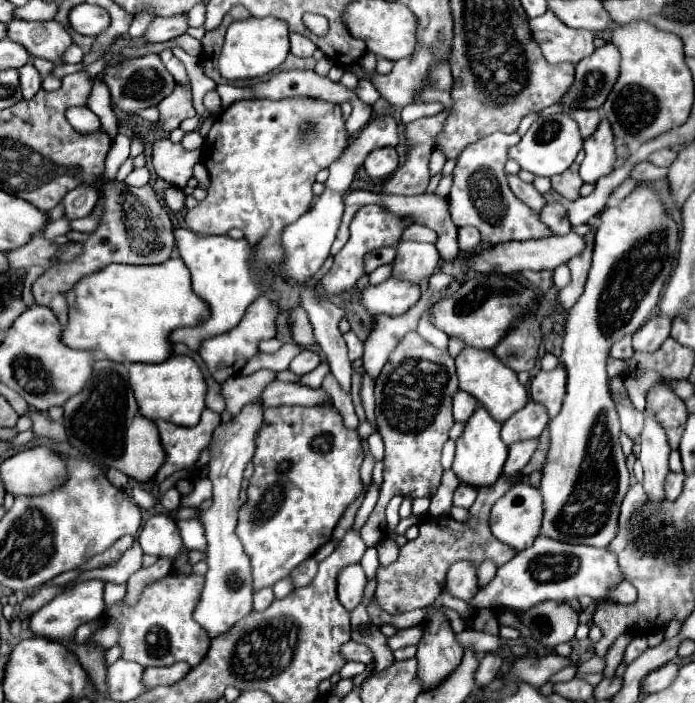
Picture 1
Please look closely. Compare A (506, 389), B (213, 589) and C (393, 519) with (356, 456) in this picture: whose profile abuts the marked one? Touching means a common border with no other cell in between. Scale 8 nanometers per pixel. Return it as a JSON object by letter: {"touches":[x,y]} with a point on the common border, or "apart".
{"A":"apart","B":{"touches":[243,548]},"C":"apart"}

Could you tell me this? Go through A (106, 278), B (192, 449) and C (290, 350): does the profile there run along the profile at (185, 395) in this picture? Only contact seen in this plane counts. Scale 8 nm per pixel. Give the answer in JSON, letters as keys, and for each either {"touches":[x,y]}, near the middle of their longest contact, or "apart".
{"A":{"touches":[150,362]},"B":{"touches":[179,425]},"C":"apart"}

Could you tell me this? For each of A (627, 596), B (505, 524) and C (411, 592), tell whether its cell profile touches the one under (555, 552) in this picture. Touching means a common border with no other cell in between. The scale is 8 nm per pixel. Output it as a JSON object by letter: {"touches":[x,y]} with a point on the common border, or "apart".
{"A":{"touches":[614,587]},"B":{"touches":[531,545]},"C":{"touches":[507,561]}}

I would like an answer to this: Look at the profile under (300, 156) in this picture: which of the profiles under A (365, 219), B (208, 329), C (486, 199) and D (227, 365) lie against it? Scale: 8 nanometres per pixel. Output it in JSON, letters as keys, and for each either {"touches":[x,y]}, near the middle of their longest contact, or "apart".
{"A":"apart","B":{"touches":[249,265]},"C":"apart","D":{"touches":[270,299]}}

